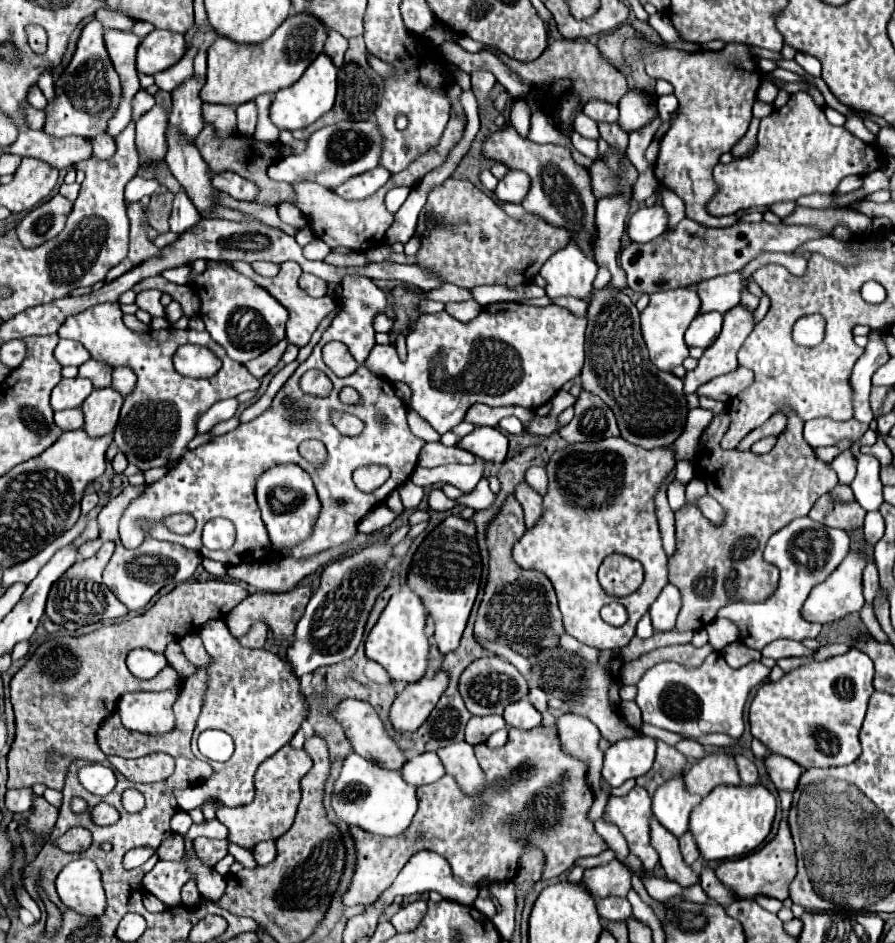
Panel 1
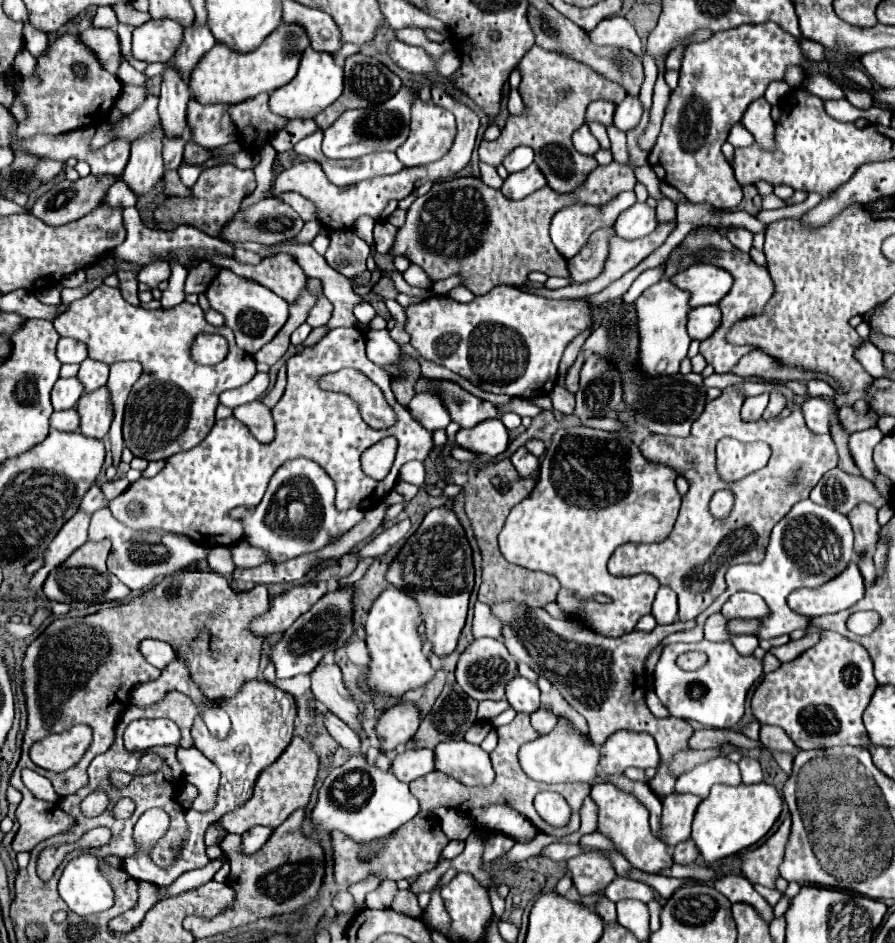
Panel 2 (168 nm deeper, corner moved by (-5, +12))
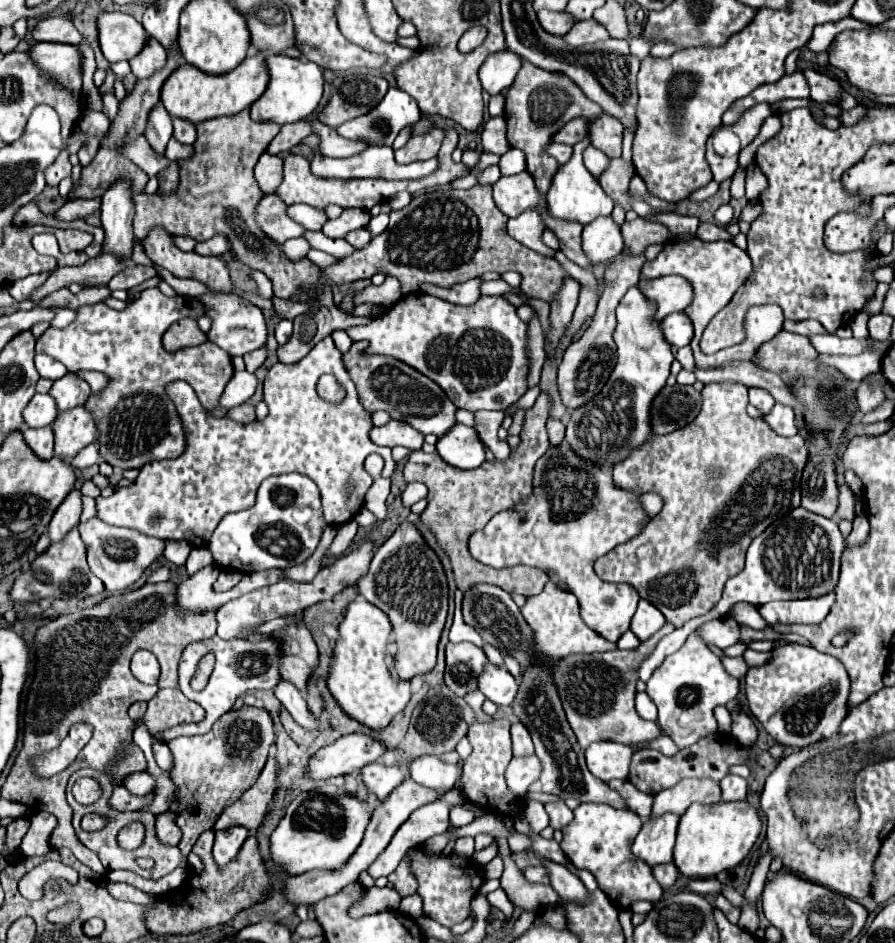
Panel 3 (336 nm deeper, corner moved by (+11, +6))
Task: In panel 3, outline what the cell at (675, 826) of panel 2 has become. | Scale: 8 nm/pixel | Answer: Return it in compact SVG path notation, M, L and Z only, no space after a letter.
M664 814L654 820L646 820L640 834L632 842L630 850L636 858L648 862L648 866L672 862L672 848L678 828L676 814Z

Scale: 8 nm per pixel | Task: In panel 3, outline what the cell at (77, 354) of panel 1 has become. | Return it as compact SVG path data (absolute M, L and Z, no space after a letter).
M36 354L34 362L36 362L38 374L40 374L42 378L48 378L48 380L58 380L58 378L62 378L62 376L68 372L62 362L50 358L48 354Z

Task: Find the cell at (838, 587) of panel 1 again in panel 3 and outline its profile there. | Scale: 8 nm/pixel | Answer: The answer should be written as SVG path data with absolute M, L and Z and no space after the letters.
M834 594L806 600L788 600L788 602L768 602L760 608L760 616L774 624L818 624L822 622L834 604Z

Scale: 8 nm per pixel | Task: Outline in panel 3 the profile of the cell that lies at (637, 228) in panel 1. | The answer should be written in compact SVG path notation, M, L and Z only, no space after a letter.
M610 216L596 218L594 222L584 226L582 232L582 250L588 254L592 266L608 262L616 258L624 248L620 226L614 224Z

